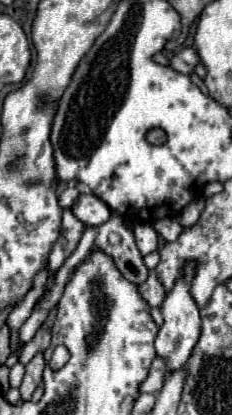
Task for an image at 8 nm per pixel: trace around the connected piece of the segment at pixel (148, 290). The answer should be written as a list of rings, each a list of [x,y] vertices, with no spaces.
[[[149,272],[149,278],[139,286],[139,292],[143,296],[143,300],[153,308],[153,306],[161,306],[161,302],[165,300],[165,290],[159,284],[157,276],[153,272]]]

